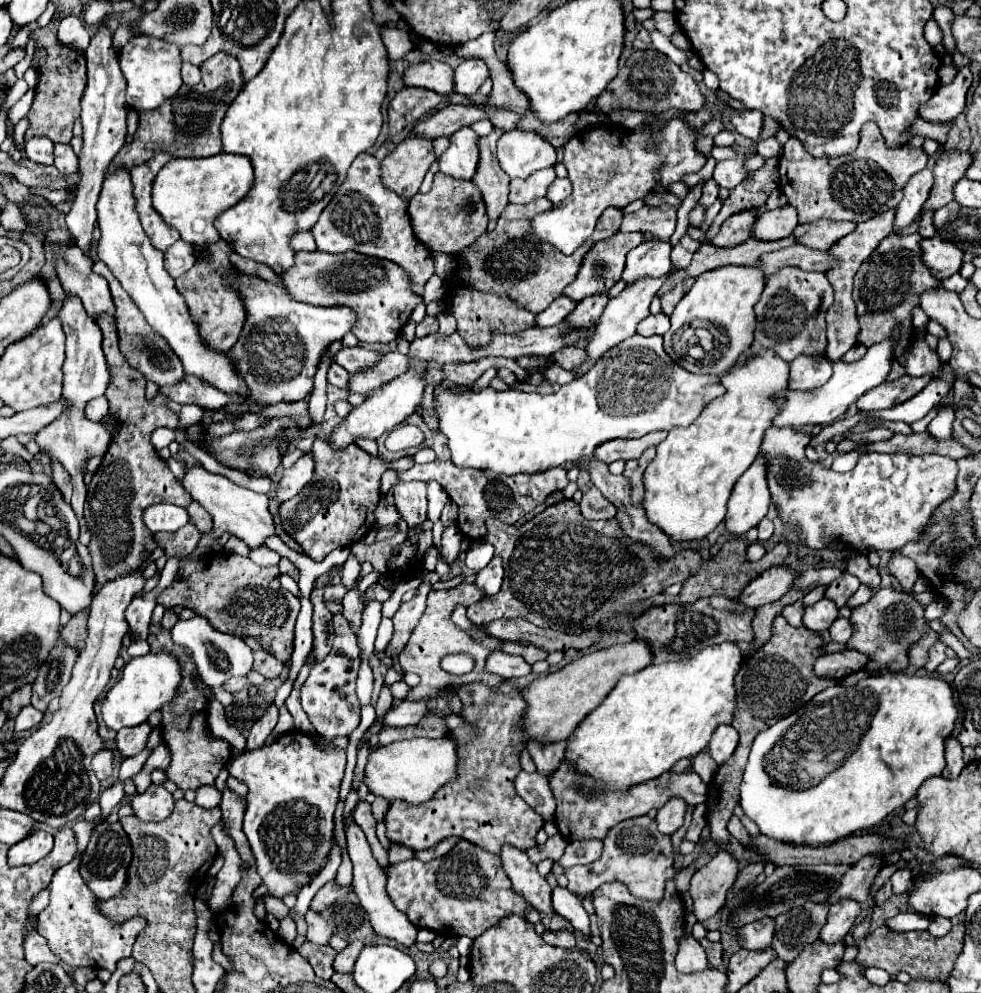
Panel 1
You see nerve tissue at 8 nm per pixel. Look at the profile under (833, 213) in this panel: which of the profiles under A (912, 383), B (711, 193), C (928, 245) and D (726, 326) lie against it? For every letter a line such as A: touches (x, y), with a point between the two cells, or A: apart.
A: apart
B: apart
C: apart
D: apart

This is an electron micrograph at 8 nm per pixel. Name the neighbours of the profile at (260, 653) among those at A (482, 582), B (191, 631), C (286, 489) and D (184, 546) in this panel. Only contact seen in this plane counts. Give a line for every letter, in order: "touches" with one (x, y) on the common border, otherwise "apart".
A: apart
B: touches (250, 649)
C: apart
D: touches (264, 647)

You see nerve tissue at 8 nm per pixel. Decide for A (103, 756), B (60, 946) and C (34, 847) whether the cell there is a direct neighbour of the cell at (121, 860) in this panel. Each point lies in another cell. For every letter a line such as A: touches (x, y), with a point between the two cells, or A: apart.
A: apart
B: touches (85, 881)
C: apart

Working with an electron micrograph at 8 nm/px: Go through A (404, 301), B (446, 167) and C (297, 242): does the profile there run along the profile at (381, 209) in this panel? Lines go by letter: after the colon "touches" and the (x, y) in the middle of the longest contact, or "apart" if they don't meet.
A: touches (376, 257)
B: apart
C: touches (314, 238)

